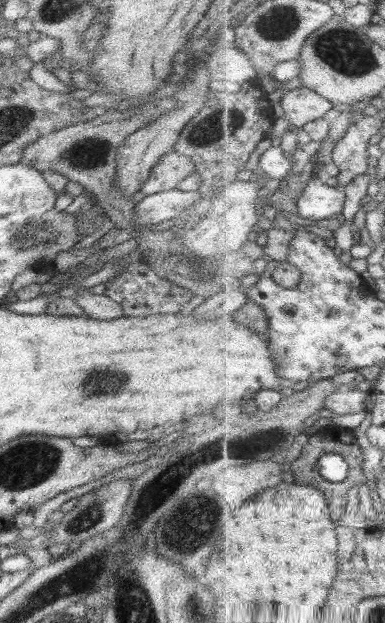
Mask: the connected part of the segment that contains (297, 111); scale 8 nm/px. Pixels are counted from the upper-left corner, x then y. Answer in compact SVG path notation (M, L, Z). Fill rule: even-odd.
M304 86L284 93L280 105L290 124L299 130L309 122L331 117L335 113L333 103Z

